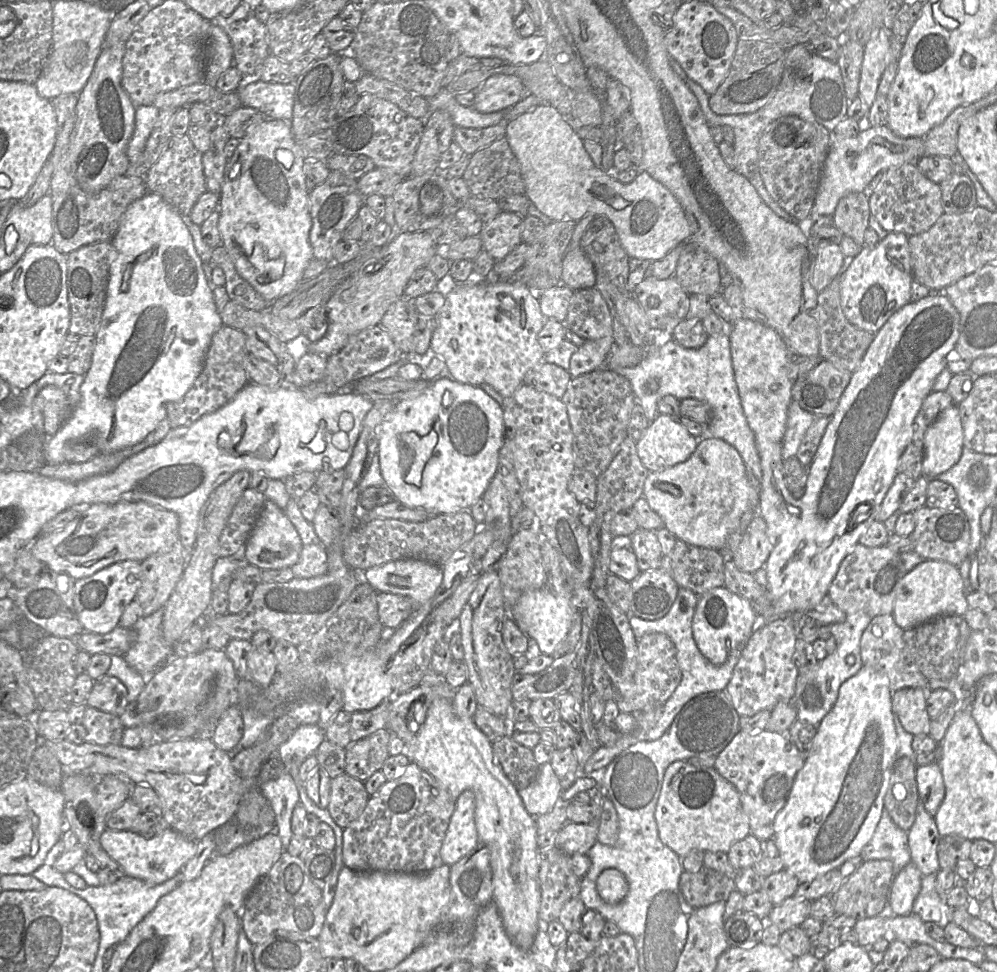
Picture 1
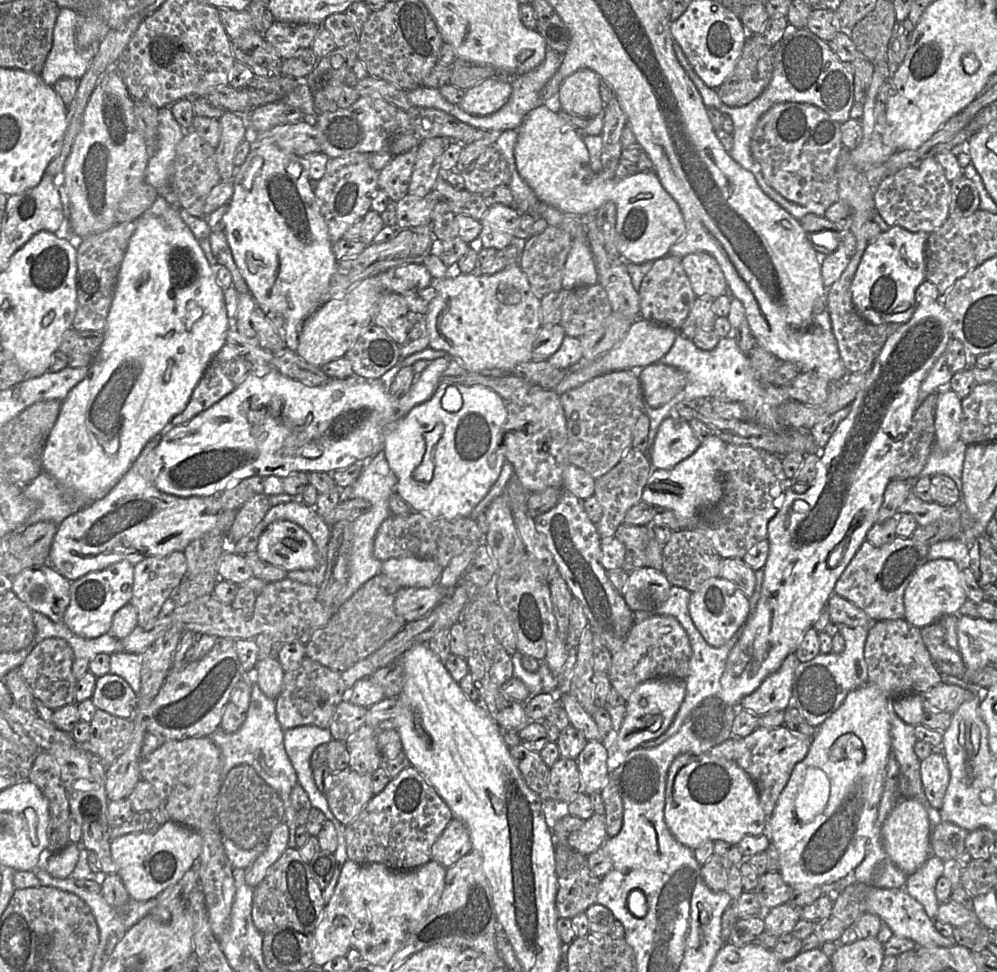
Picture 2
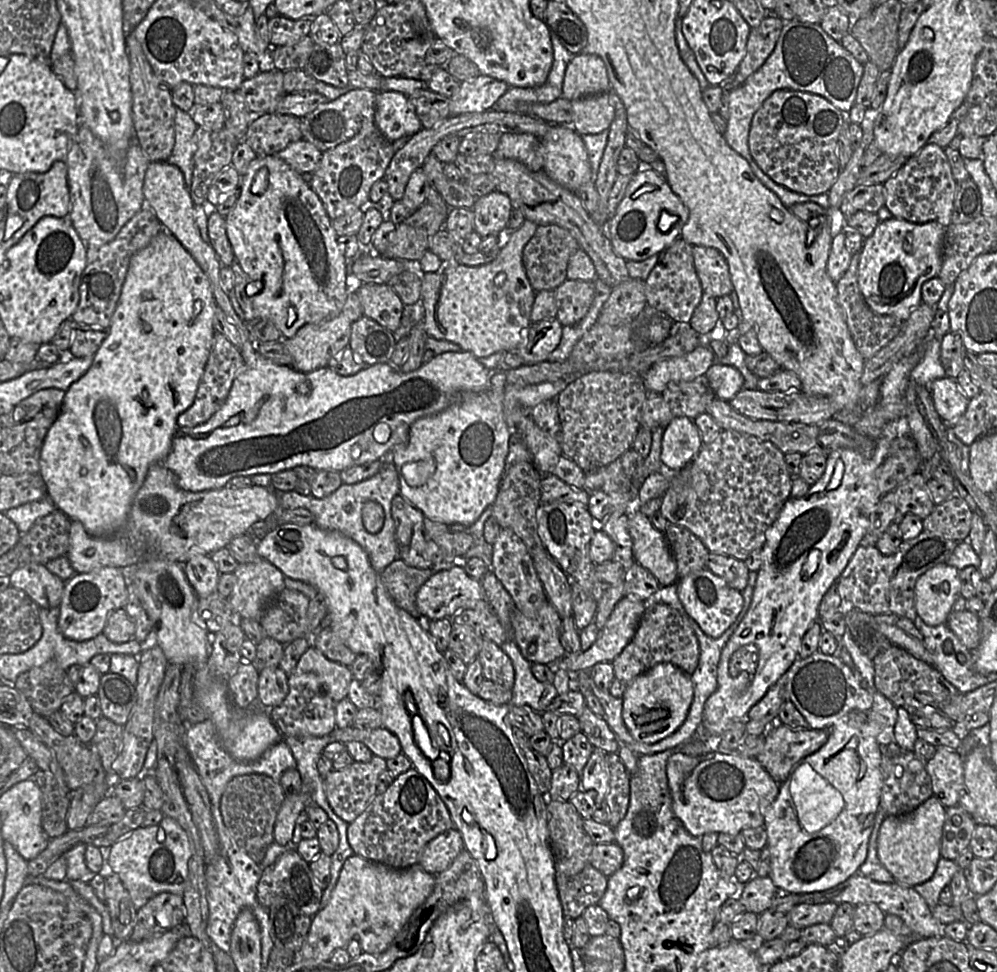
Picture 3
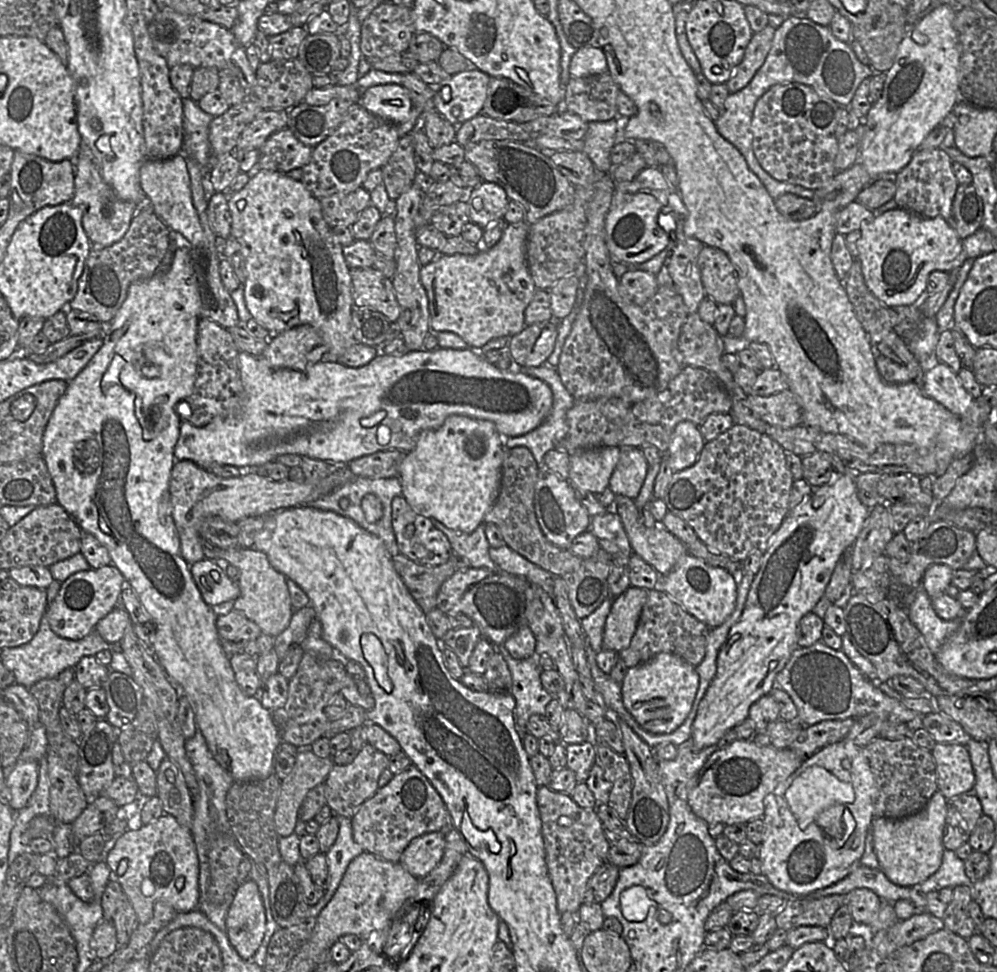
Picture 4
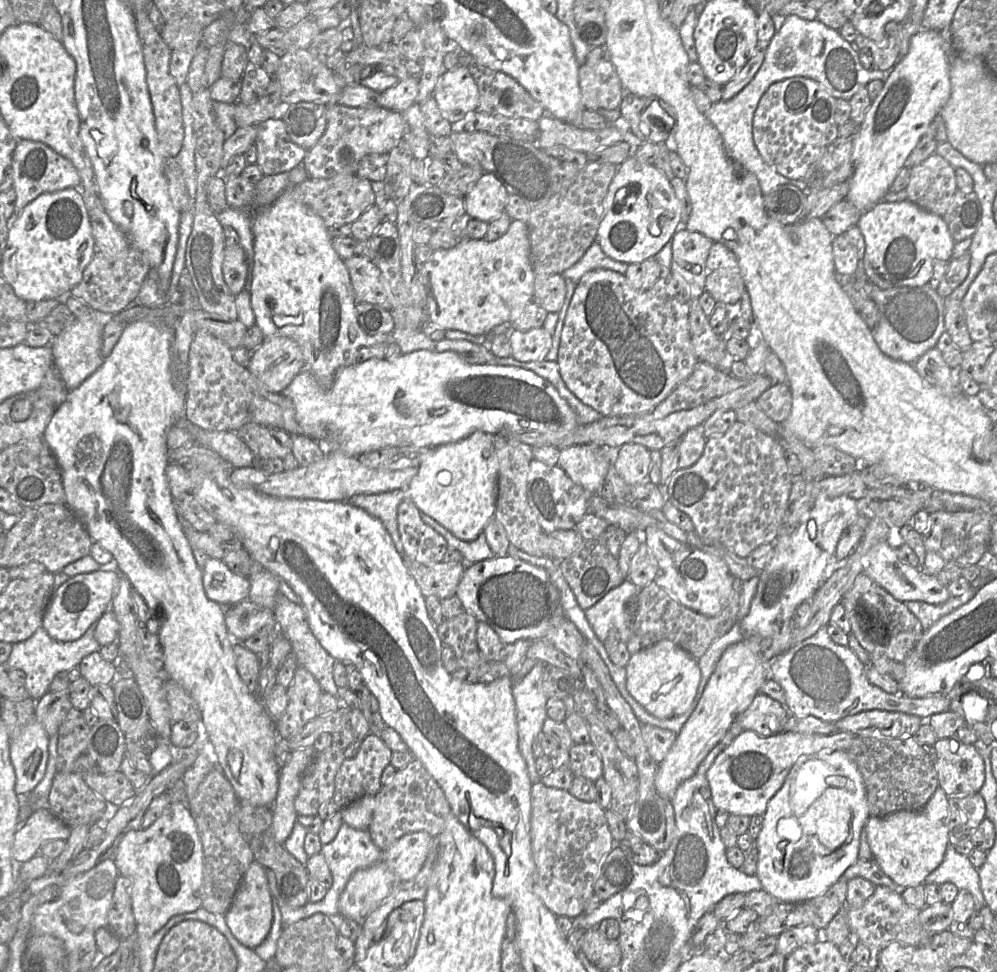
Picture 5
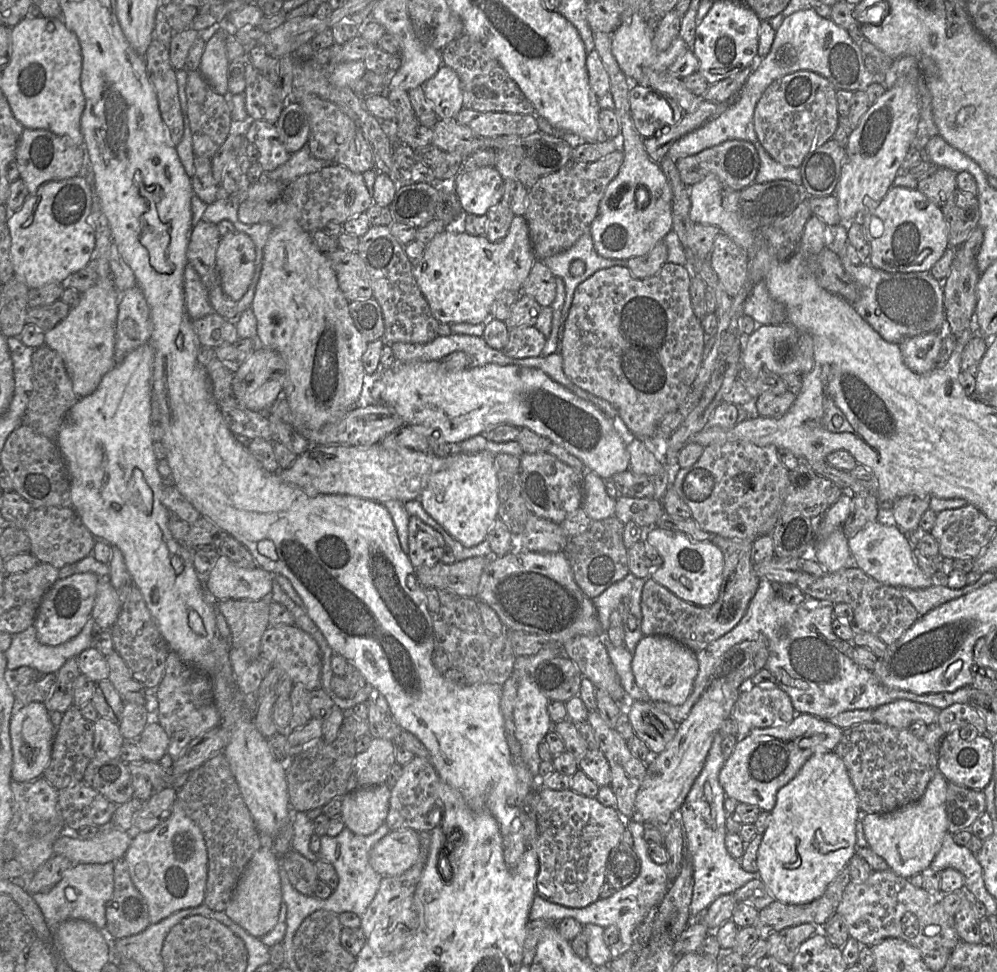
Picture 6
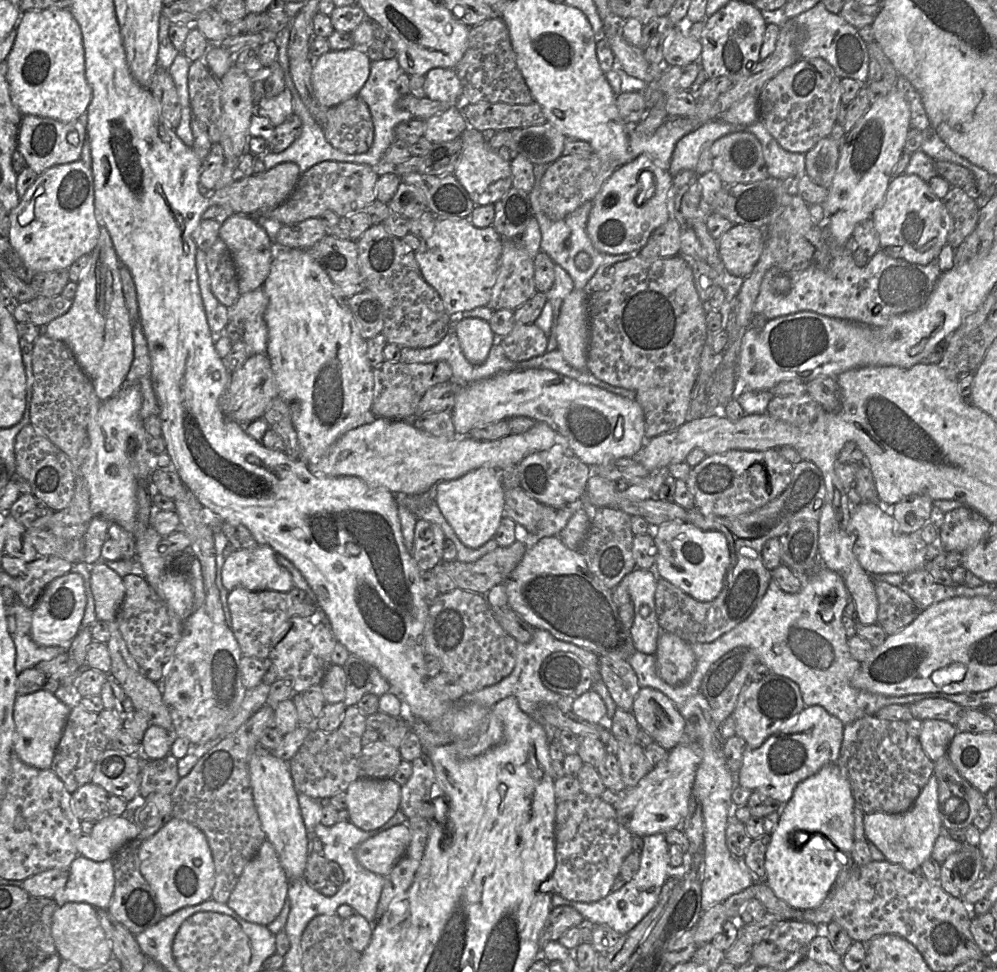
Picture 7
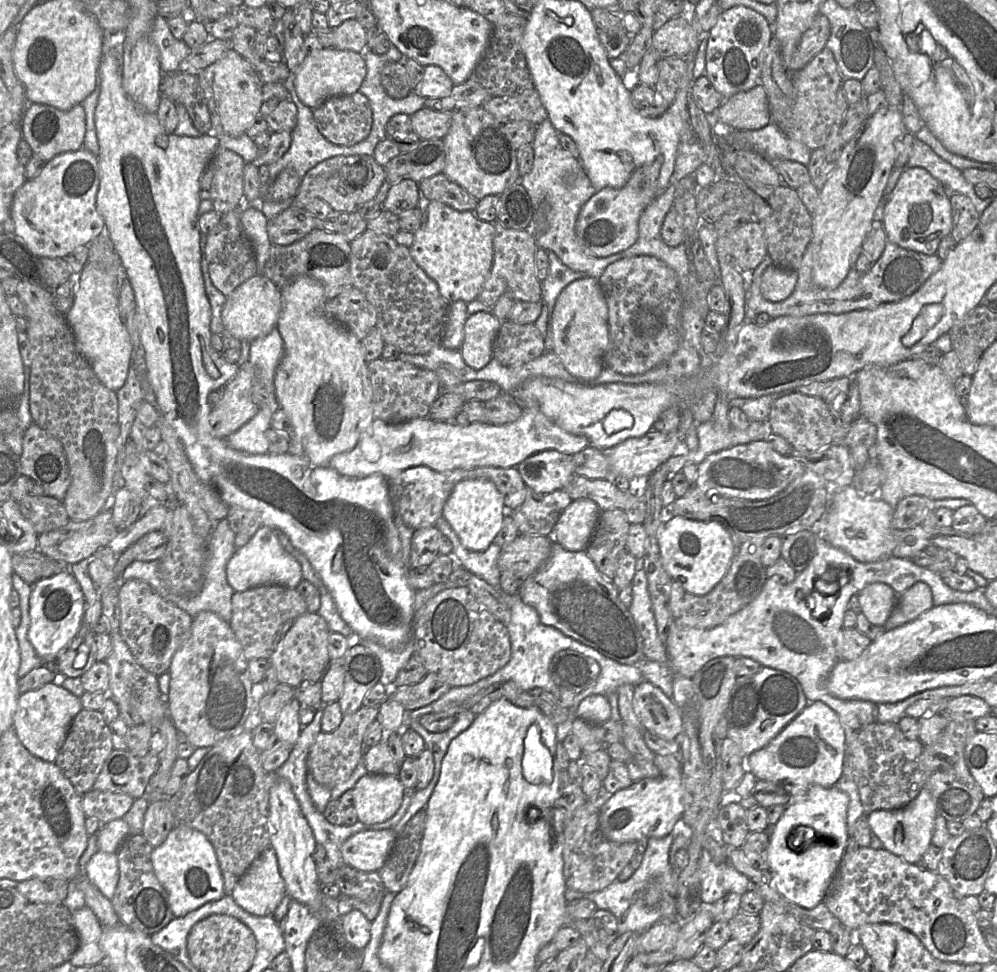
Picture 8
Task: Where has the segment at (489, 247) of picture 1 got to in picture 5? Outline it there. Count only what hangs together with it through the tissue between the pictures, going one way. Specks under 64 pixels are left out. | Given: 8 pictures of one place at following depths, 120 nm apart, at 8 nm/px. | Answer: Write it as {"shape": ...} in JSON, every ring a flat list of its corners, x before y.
{"shape":[[484,172,464,196,466,213,470,218,490,222,505,210,508,192,491,172]]}

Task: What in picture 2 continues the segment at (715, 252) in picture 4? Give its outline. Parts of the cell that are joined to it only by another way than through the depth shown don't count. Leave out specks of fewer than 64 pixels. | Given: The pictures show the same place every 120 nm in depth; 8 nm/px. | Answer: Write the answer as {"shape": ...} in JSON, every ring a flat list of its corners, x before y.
{"shape":[[706,252,689,253,682,258,682,265,697,297,715,299,729,293,725,275,712,255]]}

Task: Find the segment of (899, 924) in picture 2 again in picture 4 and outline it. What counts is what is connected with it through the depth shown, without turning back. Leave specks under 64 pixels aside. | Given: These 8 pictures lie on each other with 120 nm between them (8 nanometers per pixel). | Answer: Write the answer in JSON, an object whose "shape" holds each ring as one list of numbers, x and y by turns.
{"shape":[[862,864,845,878,824,889,817,890,802,899,817,899,830,895,848,895,858,888,867,888,877,894,884,902,895,903,898,900,910,901,918,912,926,911,924,895,918,887,902,887,891,882,880,869,872,869]]}

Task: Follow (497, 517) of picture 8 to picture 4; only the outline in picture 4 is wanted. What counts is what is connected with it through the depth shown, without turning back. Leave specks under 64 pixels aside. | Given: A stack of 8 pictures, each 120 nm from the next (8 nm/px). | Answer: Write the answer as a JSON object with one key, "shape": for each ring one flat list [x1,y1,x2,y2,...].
{"shape":[[467,416,448,417,438,429,420,433,413,450,405,453,398,478,402,494,414,511,427,518,435,519,446,528,472,533,494,505,501,487,504,438,489,420]]}

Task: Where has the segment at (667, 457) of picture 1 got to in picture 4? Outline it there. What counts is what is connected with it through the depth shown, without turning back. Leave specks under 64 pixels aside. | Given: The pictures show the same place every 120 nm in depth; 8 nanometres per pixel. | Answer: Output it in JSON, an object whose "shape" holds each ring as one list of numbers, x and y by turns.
{"shape":[[691,421,678,423,666,452,673,474,693,466,705,443,699,426]]}

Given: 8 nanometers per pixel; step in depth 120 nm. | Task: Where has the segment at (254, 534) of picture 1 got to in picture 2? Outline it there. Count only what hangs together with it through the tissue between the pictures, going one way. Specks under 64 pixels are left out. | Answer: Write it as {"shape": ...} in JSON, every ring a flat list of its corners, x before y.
{"shape":[[276,520,268,525,255,552,261,560,286,572,310,570,319,564,319,551,311,536,288,520]]}

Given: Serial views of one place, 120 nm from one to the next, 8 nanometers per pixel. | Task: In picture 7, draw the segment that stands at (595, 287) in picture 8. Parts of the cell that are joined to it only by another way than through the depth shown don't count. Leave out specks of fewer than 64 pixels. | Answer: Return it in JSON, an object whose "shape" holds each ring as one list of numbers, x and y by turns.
{"shape":[[573,289,564,299,557,320,557,350,577,370,586,370,589,344,588,303,584,289]]}

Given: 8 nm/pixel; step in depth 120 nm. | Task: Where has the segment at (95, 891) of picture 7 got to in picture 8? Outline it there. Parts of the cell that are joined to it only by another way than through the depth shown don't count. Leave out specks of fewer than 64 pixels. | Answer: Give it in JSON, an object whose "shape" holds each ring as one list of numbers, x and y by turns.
{"shape":[[98,850,86,865,86,876,109,900,112,899,119,880,117,852]]}

